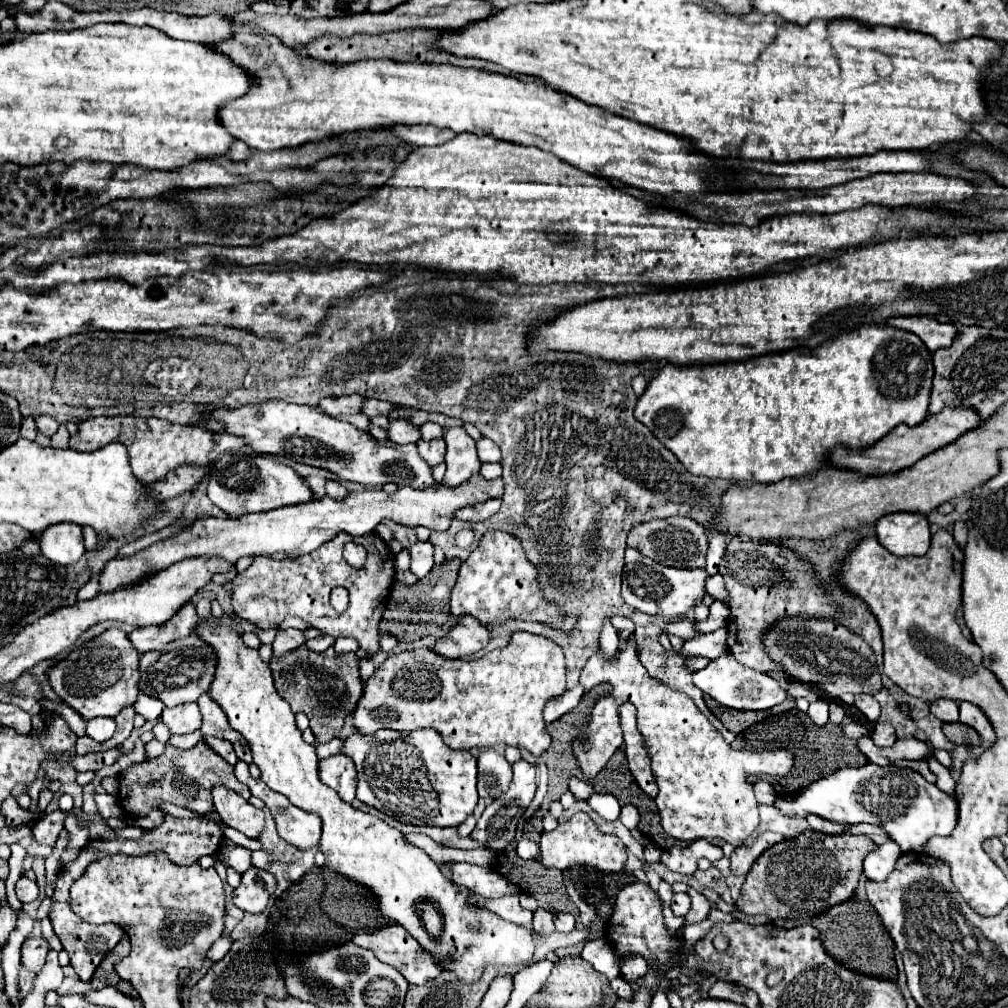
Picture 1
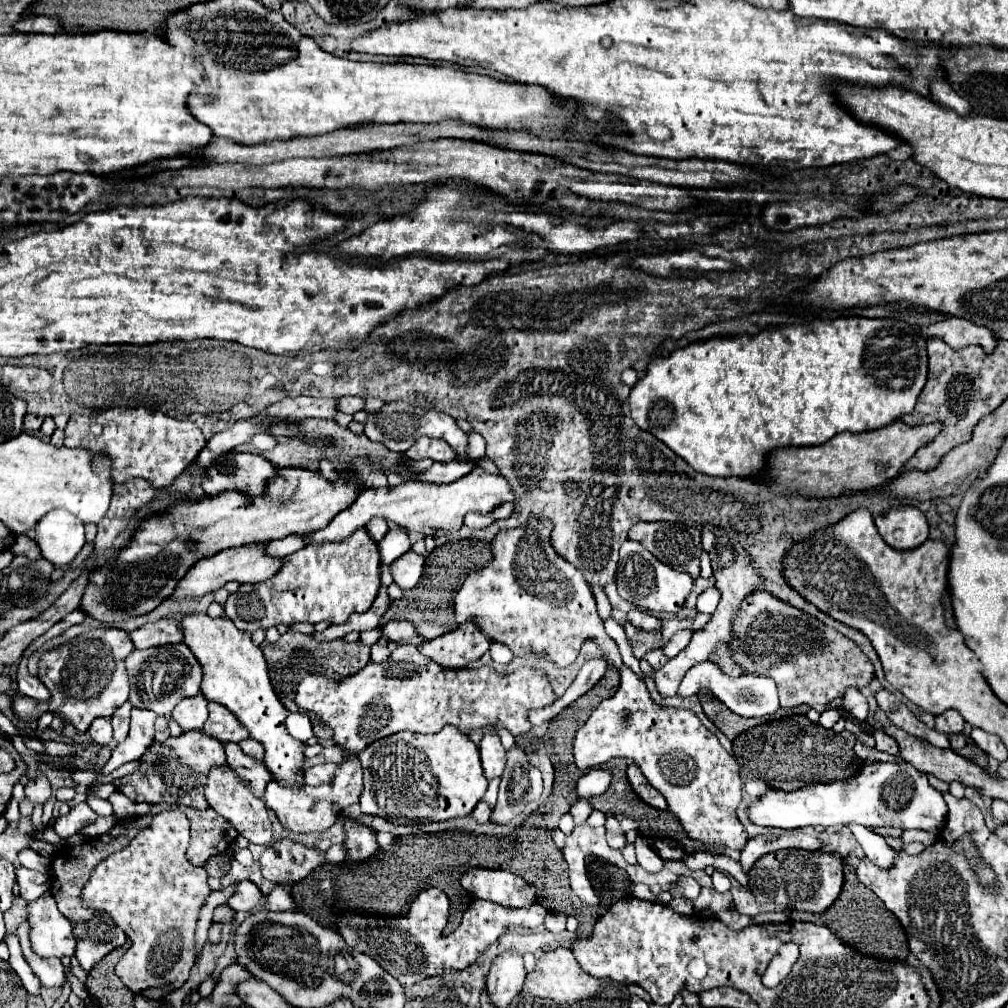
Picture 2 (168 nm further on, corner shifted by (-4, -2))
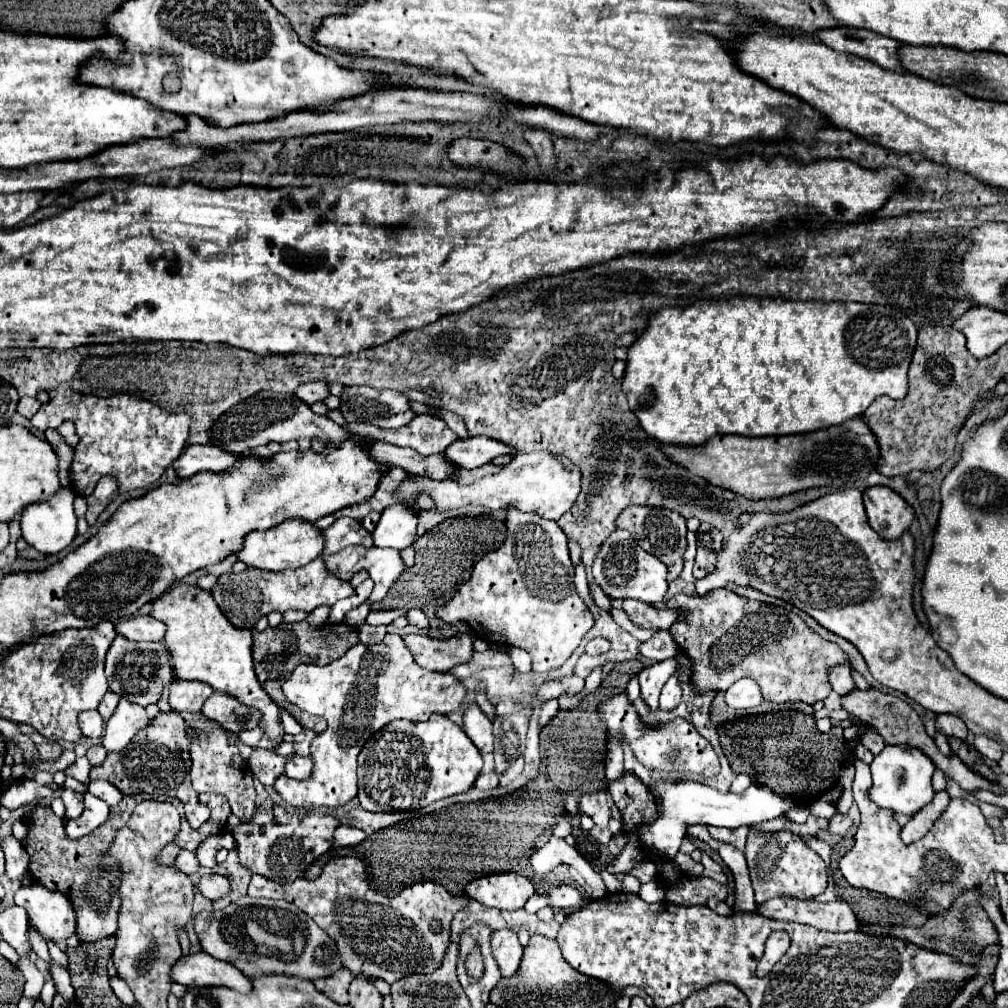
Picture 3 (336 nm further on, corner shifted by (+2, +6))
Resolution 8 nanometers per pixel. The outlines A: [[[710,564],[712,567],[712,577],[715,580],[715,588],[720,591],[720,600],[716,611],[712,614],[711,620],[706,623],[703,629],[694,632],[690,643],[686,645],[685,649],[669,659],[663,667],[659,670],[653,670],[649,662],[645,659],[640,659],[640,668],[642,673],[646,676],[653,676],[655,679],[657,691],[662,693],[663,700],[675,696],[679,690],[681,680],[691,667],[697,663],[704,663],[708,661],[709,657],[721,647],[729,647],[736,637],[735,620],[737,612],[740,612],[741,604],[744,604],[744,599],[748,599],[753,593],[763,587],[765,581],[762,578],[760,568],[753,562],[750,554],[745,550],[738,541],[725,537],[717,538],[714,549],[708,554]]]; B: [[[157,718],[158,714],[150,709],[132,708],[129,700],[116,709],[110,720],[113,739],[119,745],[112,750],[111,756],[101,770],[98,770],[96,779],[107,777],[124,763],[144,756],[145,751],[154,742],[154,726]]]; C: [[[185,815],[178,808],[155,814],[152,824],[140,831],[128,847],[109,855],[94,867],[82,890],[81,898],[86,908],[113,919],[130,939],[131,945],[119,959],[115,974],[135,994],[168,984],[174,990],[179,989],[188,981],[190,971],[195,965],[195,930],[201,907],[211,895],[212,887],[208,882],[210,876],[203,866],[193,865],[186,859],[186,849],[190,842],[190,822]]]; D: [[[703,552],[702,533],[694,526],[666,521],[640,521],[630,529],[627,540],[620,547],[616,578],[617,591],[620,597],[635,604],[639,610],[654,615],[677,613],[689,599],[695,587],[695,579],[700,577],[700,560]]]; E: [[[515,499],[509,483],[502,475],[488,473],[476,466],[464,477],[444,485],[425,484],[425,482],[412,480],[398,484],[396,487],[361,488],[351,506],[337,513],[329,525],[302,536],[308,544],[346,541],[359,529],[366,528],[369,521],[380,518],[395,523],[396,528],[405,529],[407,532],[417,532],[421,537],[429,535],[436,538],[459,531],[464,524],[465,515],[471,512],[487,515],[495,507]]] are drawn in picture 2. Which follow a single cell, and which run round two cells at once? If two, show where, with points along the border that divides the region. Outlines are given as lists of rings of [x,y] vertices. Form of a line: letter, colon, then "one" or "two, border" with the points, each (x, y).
A: one
B: two, border (132, 708), (128, 733), (118, 743)
C: one
D: two, border (628, 538), (639, 542), (668, 566), (686, 572), (694, 579)
E: one

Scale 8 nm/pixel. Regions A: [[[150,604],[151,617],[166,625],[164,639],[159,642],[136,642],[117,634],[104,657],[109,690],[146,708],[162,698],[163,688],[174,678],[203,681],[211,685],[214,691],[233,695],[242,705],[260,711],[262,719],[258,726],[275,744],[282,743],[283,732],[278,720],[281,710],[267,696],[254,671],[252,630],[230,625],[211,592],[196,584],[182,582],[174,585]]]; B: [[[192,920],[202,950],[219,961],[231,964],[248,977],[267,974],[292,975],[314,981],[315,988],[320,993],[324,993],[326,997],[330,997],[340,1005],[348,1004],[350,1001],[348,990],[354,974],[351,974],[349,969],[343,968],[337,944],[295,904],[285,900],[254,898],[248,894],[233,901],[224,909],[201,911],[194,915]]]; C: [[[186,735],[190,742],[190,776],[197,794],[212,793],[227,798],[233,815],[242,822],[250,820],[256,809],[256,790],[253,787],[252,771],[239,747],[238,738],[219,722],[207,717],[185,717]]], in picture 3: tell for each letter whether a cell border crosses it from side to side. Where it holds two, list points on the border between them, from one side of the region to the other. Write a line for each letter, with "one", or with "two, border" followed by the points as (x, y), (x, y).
A: two, border (163, 641), (165, 649), (170, 654), (170, 667), (173, 670), (174, 677)
B: two, border (342, 968), (328, 974), (314, 981)
C: one

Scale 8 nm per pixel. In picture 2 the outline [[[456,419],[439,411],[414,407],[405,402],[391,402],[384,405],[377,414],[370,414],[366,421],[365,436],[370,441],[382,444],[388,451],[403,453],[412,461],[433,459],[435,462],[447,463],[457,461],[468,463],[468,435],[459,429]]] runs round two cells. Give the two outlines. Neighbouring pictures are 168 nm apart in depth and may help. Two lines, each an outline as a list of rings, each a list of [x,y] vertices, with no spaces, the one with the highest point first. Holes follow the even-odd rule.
[[[391,402],[384,405],[379,413],[369,415],[364,421],[364,434],[370,441],[384,445],[388,451],[403,454],[423,436],[445,440],[450,448],[454,449],[457,461],[468,463],[468,461],[472,461],[472,458],[468,456],[468,435],[459,429],[455,420],[450,415],[439,411],[414,407],[405,402]]]
[[[420,437],[404,453],[412,461],[433,459],[435,462],[447,463],[456,458],[454,449],[450,448],[445,440],[437,438]]]

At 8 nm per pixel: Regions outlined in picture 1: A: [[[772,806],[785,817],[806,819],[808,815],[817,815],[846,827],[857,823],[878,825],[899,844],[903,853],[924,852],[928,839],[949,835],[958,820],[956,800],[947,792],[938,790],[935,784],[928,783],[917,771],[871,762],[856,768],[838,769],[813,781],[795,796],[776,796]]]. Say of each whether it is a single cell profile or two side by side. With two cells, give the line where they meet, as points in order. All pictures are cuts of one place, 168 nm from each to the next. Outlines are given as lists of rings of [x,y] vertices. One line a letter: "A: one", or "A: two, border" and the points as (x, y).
A: one

